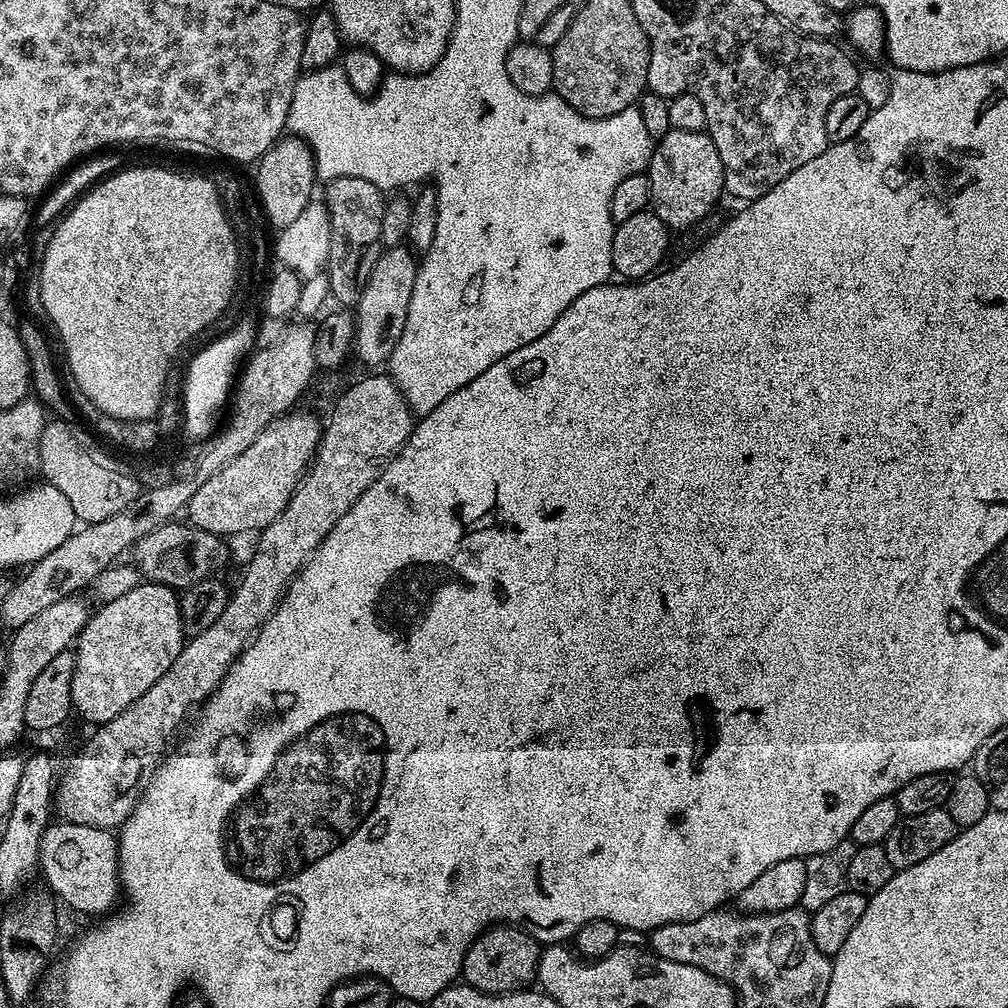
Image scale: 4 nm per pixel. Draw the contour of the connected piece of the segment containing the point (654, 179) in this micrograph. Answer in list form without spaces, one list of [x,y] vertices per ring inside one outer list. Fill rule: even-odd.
[[[670,130],[662,139],[655,141],[652,157],[648,160],[646,175],[650,182],[651,211],[656,213],[669,229],[688,228],[696,224],[716,203],[720,196],[725,195],[724,171],[722,158],[718,158],[718,146],[714,146],[711,136],[707,131],[695,132],[694,130]]]

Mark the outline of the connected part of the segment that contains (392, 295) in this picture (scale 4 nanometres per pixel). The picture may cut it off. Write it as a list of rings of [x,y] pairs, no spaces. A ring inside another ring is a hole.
[[[411,247],[384,248],[374,270],[362,290],[359,302],[354,305],[356,321],[355,359],[364,364],[383,365],[392,357],[398,338],[406,326],[406,314],[410,310],[410,294],[414,294],[414,278],[418,267],[417,257]]]

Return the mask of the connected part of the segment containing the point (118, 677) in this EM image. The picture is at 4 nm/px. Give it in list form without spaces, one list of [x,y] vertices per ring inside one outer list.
[[[141,582],[130,594],[122,594],[122,598],[114,598],[114,602],[100,604],[89,615],[84,629],[74,645],[76,665],[74,666],[74,682],[72,683],[72,707],[84,720],[89,720],[92,726],[110,722],[110,718],[118,718],[126,706],[130,706],[170,666],[174,666],[174,658],[183,650],[186,643],[184,623],[180,617],[180,596],[165,584]]]

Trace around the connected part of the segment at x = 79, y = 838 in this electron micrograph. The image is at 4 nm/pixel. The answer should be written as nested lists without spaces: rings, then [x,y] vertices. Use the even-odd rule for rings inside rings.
[[[58,820],[49,823],[39,843],[39,865],[47,889],[63,904],[82,914],[109,913],[122,894],[119,870],[119,841],[113,831],[78,826]]]

